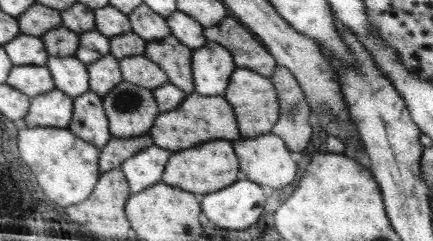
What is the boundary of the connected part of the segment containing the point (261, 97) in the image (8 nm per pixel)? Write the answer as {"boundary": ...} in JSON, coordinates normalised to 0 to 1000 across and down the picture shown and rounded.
{"boundary":[[[545,282],[515,402],[538,440],[547,519],[554,527],[557,577],[619,556],[642,502],[644,419],[633,349],[624,324],[610,320],[587,290]]]}

